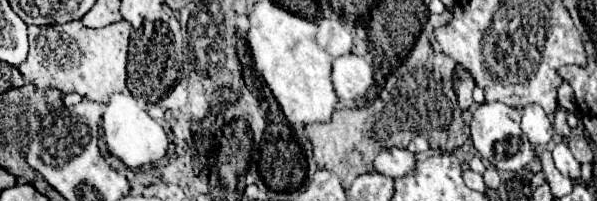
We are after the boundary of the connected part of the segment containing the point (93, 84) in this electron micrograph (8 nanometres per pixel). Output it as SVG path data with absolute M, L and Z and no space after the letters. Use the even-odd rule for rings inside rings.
M81 21L45 27L29 25L29 55L19 65L19 71L29 83L41 89L75 91L83 99L107 103L113 93L125 89L129 33L131 25L127 21L117 21L101 29L89 29Z

